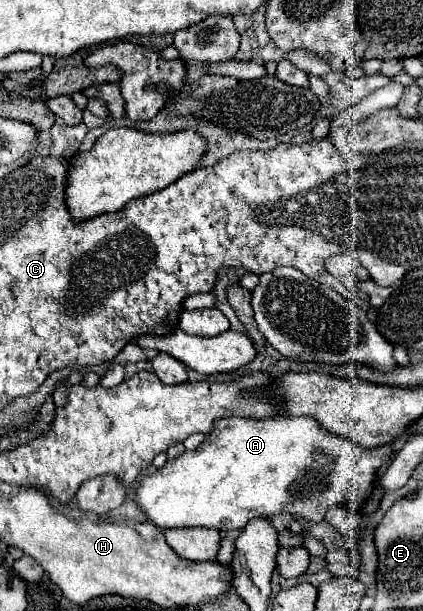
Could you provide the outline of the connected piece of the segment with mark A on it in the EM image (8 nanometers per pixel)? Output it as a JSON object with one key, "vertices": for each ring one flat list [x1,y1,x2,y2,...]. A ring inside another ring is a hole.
{"vertices":[[270,416,270,418,220,418,214,422,212,432,196,448,188,450,176,460,168,460,164,468,150,476,144,476,136,488,134,500,146,512,152,524,158,528,178,526,208,526,220,532,240,530,252,518,272,518,282,512,304,518,308,522,322,522,328,508,336,508,354,498,368,498,374,490,376,472,388,466,392,460,392,446,378,446,364,450,340,438,328,434,314,418,308,416]]}

